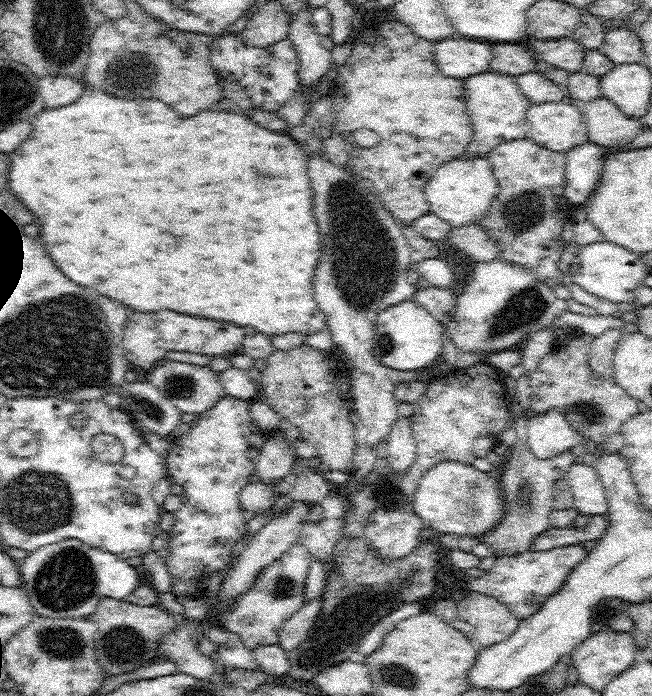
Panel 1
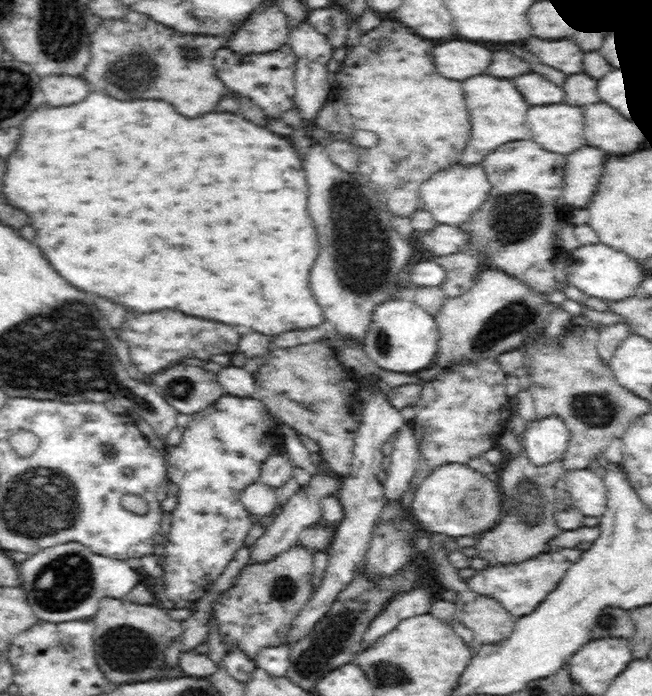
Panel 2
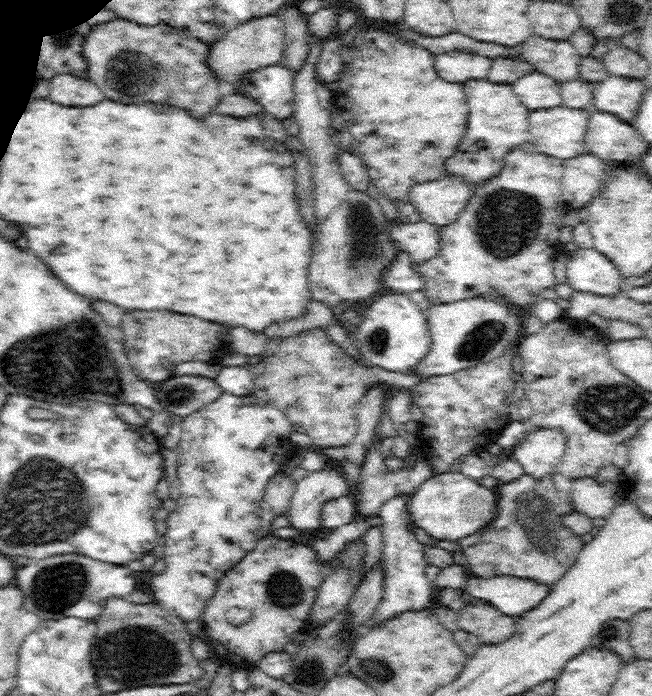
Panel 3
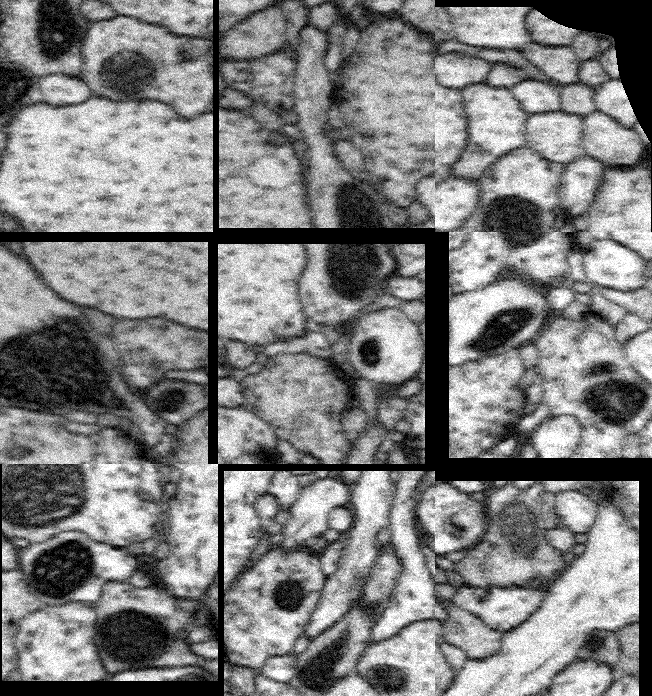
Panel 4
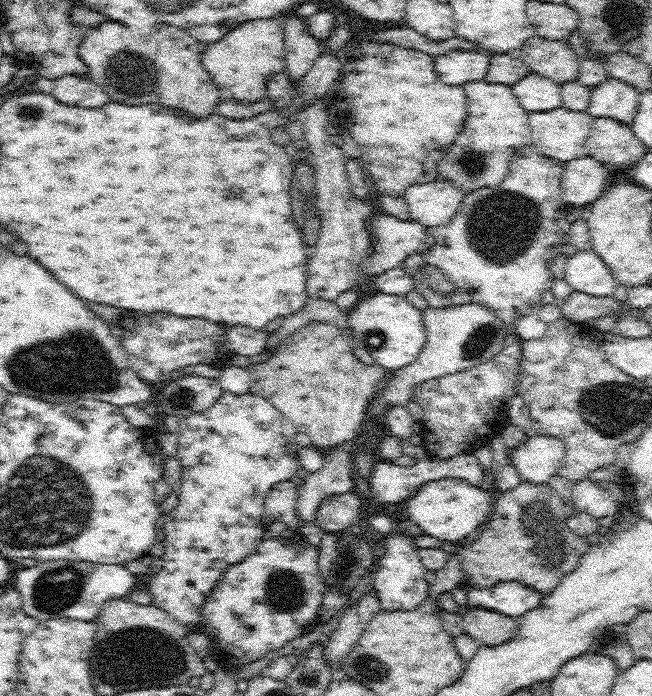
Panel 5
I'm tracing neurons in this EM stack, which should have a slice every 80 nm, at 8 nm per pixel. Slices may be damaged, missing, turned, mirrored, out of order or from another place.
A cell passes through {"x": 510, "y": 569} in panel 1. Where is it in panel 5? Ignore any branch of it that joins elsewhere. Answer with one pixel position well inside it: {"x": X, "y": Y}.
{"x": 511, "y": 600}

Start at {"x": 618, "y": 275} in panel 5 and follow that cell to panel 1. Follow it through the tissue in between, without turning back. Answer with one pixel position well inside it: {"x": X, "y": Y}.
{"x": 636, "y": 208}

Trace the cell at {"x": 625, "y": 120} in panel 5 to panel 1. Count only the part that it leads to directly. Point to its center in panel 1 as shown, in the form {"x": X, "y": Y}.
{"x": 629, "y": 87}

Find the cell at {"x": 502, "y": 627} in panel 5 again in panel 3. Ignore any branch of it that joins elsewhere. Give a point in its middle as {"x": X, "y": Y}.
{"x": 481, "y": 620}

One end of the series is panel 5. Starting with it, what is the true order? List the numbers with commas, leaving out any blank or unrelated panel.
5, 3, 4, 2, 1

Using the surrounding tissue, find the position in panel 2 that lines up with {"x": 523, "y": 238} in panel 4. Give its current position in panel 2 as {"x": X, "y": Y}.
{"x": 509, "y": 245}

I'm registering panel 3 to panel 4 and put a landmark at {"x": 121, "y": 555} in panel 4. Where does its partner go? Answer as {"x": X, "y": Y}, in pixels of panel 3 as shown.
{"x": 120, "y": 571}

